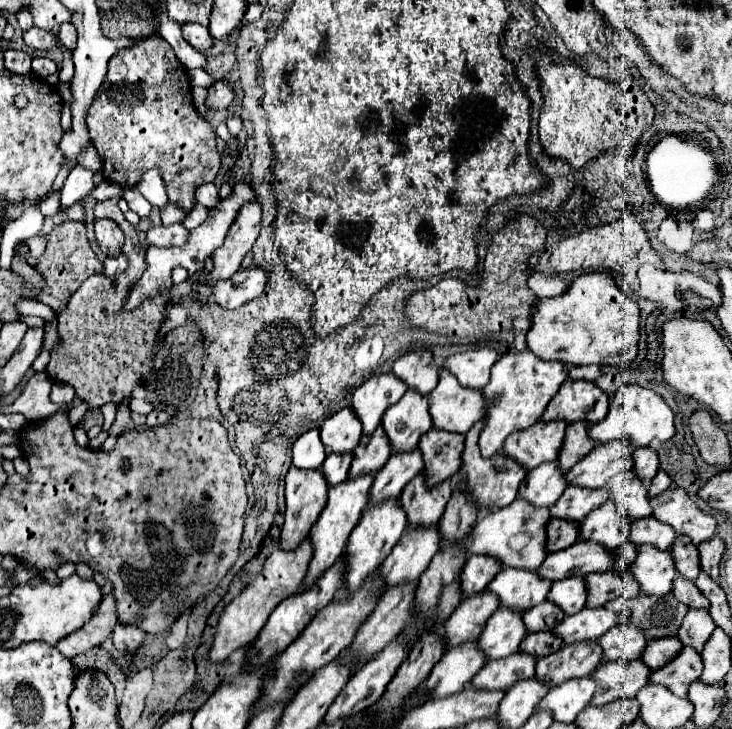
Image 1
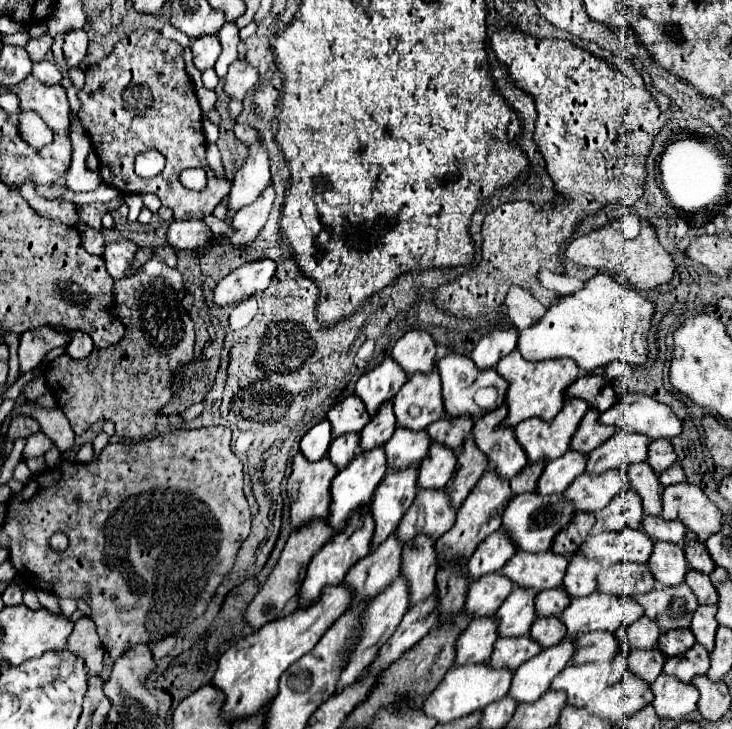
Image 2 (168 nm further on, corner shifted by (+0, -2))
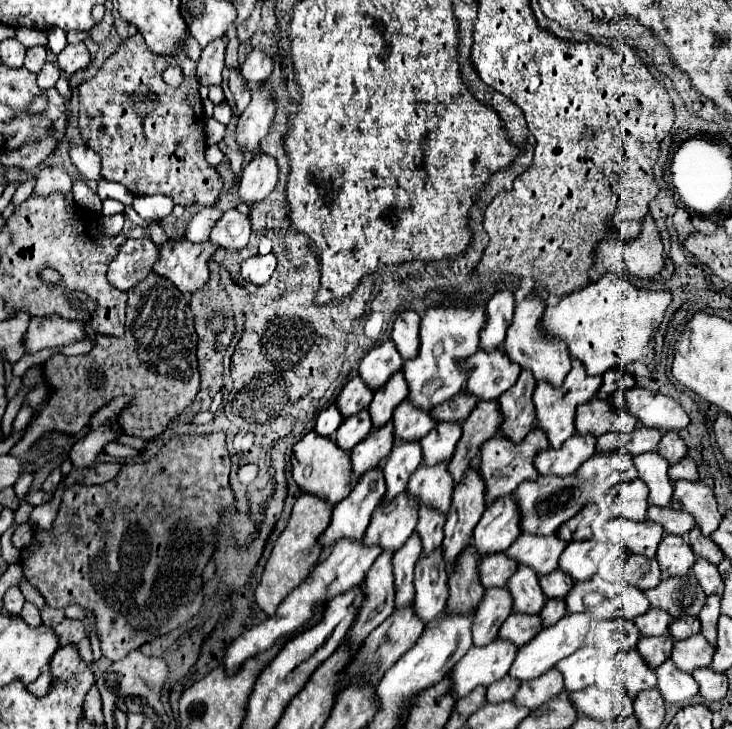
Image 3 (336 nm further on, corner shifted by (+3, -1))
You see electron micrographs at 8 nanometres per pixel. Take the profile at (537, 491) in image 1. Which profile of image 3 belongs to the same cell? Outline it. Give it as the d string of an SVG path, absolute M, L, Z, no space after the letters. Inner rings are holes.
M575 433L569 437L561 449L541 449L535 455L535 469L539 473L553 473L553 475L571 475L575 473L583 461L587 461L595 453L595 435L579 435Z

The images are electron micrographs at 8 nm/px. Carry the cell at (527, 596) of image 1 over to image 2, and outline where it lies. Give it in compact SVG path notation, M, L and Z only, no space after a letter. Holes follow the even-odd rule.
M516 552L512 560L502 568L502 576L512 580L514 586L534 590L558 588L564 572L568 568L568 558L556 556L554 552L542 552L542 556L532 556L530 552Z

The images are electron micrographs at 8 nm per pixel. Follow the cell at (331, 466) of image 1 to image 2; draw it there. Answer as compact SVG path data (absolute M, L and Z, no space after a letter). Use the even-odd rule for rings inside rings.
M358 434L356 436L340 436L340 440L332 440L328 448L328 458L338 470L344 470L354 456L358 454Z

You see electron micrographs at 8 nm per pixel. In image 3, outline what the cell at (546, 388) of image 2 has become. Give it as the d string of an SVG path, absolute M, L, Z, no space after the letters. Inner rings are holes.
M533 289L521 303L515 305L515 313L513 313L513 321L507 329L507 337L503 341L503 349L505 353L519 363L523 369L529 369L537 381L545 379L549 381L553 387L559 387L565 379L565 375L571 369L571 357L567 351L565 341L555 341L549 339L549 335L545 331L541 331L541 317L545 311L545 301L539 297L539 293Z

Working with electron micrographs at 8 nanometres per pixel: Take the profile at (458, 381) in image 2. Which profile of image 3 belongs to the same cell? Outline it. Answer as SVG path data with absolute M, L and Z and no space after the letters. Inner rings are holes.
M501 347L483 351L479 349L469 361L463 363L469 369L469 379L465 391L477 399L497 399L517 381L521 367L513 363Z

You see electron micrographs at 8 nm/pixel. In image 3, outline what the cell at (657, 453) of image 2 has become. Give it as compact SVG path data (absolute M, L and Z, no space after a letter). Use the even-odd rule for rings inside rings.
M667 431L667 433L663 435L657 451L659 451L671 465L675 465L677 461L681 461L681 459L687 455L689 447L685 445L685 441L683 441L675 431Z

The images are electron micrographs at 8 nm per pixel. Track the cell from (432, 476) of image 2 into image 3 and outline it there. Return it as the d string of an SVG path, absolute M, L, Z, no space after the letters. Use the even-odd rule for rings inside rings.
M439 421L433 431L429 431L423 439L421 439L421 447L423 447L423 463L425 465L433 465L433 463L441 463L441 461L449 461L455 445L461 437L461 423L453 423L453 421Z

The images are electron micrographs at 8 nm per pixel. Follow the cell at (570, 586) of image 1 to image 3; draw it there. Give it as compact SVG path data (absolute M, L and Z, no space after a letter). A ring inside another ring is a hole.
M595 539L573 541L567 545L559 559L559 567L569 573L575 581L585 581L595 575L599 561L609 551L607 543L599 543Z

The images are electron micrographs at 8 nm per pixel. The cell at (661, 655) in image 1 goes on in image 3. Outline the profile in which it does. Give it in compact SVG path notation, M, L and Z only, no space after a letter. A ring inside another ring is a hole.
M683 615L683 617L677 617L675 621L671 621L669 635L677 641L677 639L687 639L687 637L699 633L699 629L701 629L701 623L697 617Z

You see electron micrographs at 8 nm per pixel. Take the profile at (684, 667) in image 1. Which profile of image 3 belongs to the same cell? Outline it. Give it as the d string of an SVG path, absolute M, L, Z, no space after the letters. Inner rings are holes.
M697 633L689 639L675 641L671 659L677 663L677 667L681 667L681 671L691 673L699 667L709 667L713 653L715 649L707 643L707 639L701 633Z

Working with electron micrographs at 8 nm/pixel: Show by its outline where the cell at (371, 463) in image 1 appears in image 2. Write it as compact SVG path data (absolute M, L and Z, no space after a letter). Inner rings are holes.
M384 404L380 408L380 416L374 416L368 426L360 432L360 450L368 452L372 448L384 446L396 430L396 418L392 416L392 404Z

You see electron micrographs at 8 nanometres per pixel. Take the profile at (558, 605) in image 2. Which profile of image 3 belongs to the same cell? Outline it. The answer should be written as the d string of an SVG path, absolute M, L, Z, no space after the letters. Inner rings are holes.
M561 569L559 571L553 571L551 575L541 575L539 577L539 583L541 583L541 589L543 593L553 599L553 597L565 597L569 593L569 589L573 587L573 579L569 575L565 575Z

